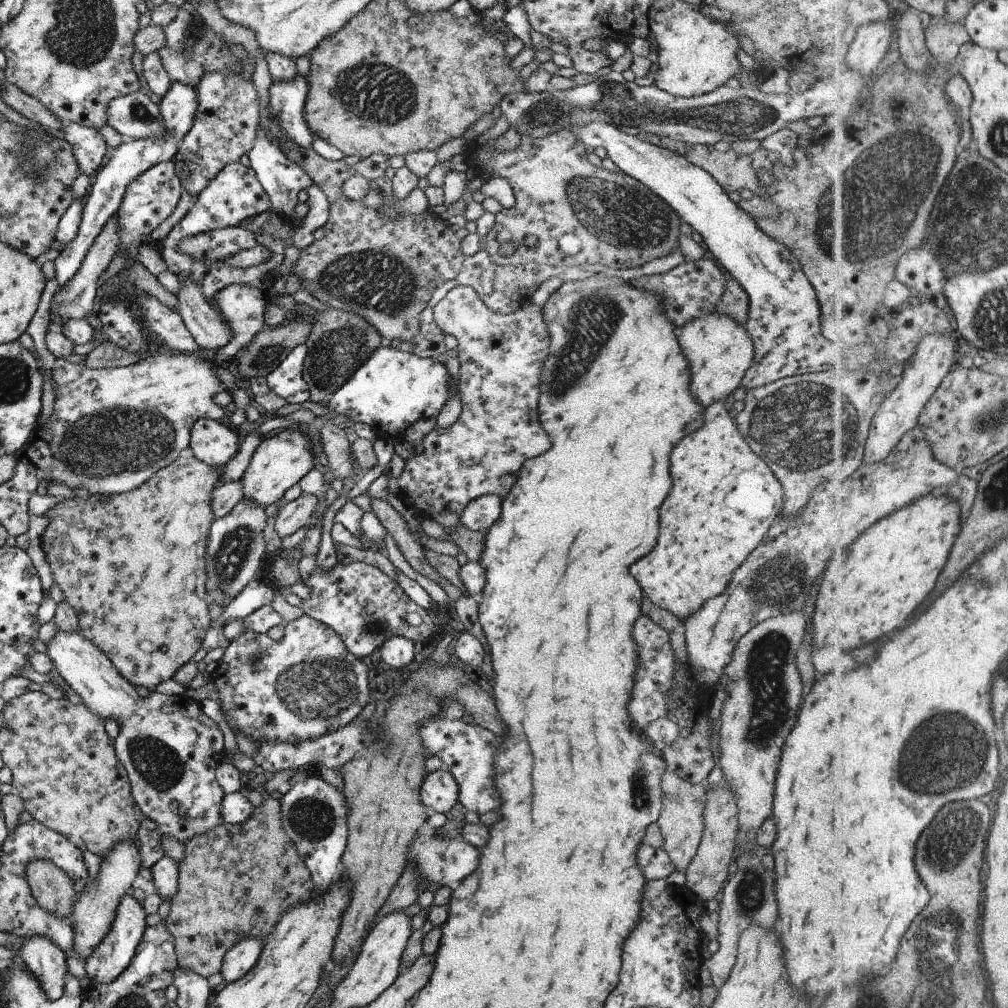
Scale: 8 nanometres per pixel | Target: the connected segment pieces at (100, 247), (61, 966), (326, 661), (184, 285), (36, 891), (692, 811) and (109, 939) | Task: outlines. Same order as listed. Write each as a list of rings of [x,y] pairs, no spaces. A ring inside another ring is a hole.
[[[112,215],[109,220],[105,222],[103,230],[95,236],[91,248],[89,248],[89,251],[85,254],[75,275],[71,276],[69,282],[65,282],[65,284],[53,294],[51,307],[49,308],[50,316],[57,316],[57,318],[63,318],[64,320],[85,320],[91,315],[96,314],[93,313],[92,308],[93,300],[96,298],[97,280],[99,280],[101,273],[107,269],[113,255],[115,255],[117,244],[119,244],[119,240],[117,240],[117,220],[115,220],[115,216]]]
[[[29,936],[18,949],[17,958],[37,980],[47,1000],[58,1000],[63,995],[65,981],[69,978],[67,956],[45,936]]]
[[[306,615],[284,627],[283,637],[277,642],[265,633],[243,632],[224,649],[215,670],[209,674],[209,682],[217,688],[227,726],[233,733],[239,730],[254,743],[273,740],[293,743],[319,738],[325,732],[333,732],[352,722],[369,700],[367,662],[352,656],[333,630]]]
[[[177,276],[177,280],[181,282],[179,292],[175,294],[178,314],[197,347],[215,351],[228,344],[232,331],[221,320],[221,316],[213,312],[211,305],[202,296],[198,283],[185,280],[183,276]]]
[[[31,860],[24,876],[37,907],[66,920],[77,892],[69,876],[49,860]]]
[[[664,770],[659,780],[661,788],[661,812],[656,824],[660,830],[661,849],[673,864],[674,871],[684,871],[694,853],[698,851],[700,837],[703,831],[703,808],[705,793],[702,785],[693,785],[680,780],[673,772]]]
[[[131,892],[121,896],[117,908],[115,908],[115,916],[113,918],[113,924],[109,928],[109,934],[101,940],[101,944],[97,944],[97,948],[85,958],[85,974],[88,975],[93,982],[99,984],[109,984],[113,982],[125,968],[129,965],[129,962],[133,959],[135,954],[135,948],[143,935],[146,928],[145,917],[142,904],[137,902]]]

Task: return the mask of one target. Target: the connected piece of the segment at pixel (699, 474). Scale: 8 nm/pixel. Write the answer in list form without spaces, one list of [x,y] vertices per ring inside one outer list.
[[[722,400],[713,402],[703,410],[703,424],[685,436],[671,452],[669,476],[673,480],[671,492],[659,508],[659,536],[655,548],[635,564],[629,574],[637,580],[643,594],[657,608],[671,612],[681,623],[699,610],[705,600],[725,590],[732,573],[761,543],[769,526],[781,511],[783,492],[765,462],[750,451],[737,430],[733,414],[728,413]]]

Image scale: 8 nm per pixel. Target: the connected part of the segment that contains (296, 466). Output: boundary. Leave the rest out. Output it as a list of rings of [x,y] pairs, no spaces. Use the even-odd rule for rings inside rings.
[[[300,426],[285,428],[283,432],[261,440],[239,480],[241,500],[245,498],[263,508],[278,501],[290,486],[294,486],[301,478],[310,475],[316,464],[311,453],[309,440]]]

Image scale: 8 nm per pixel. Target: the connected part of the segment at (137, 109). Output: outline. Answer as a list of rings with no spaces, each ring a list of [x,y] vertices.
[[[144,89],[111,98],[105,106],[105,125],[127,140],[165,136],[157,105]]]

